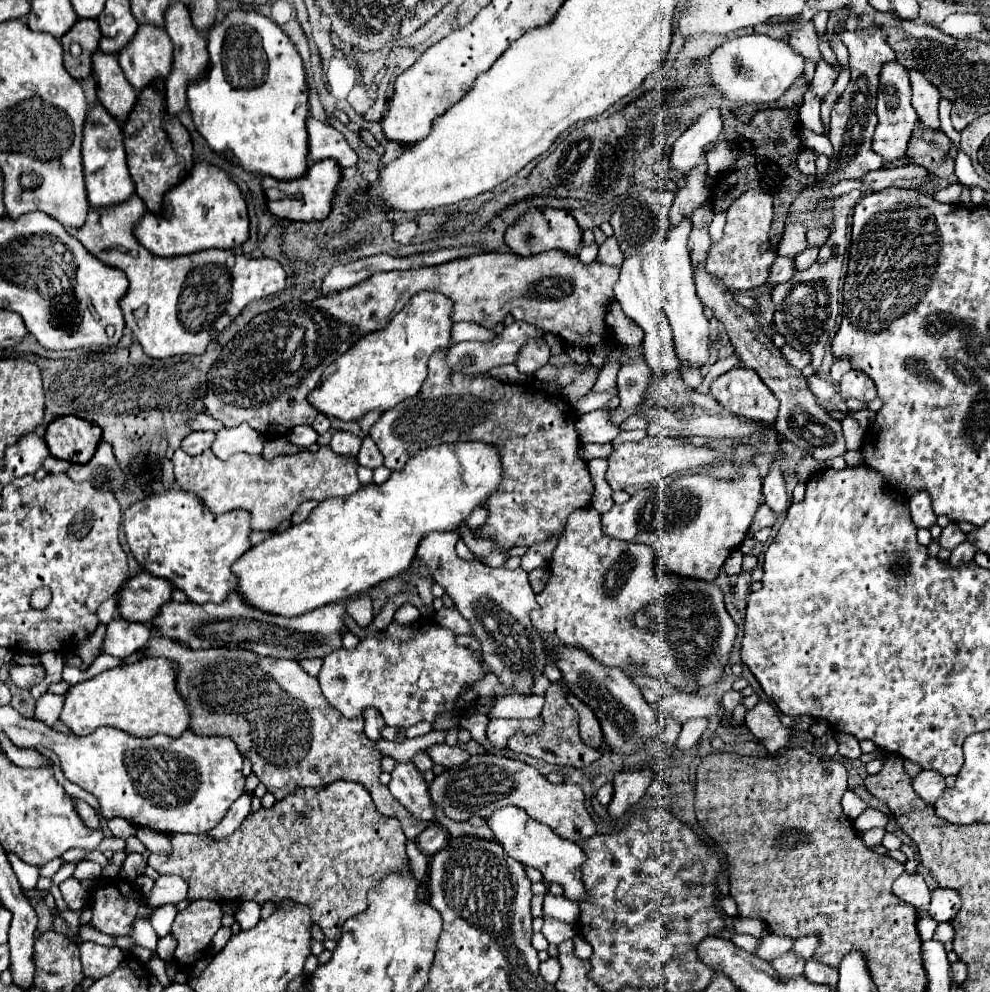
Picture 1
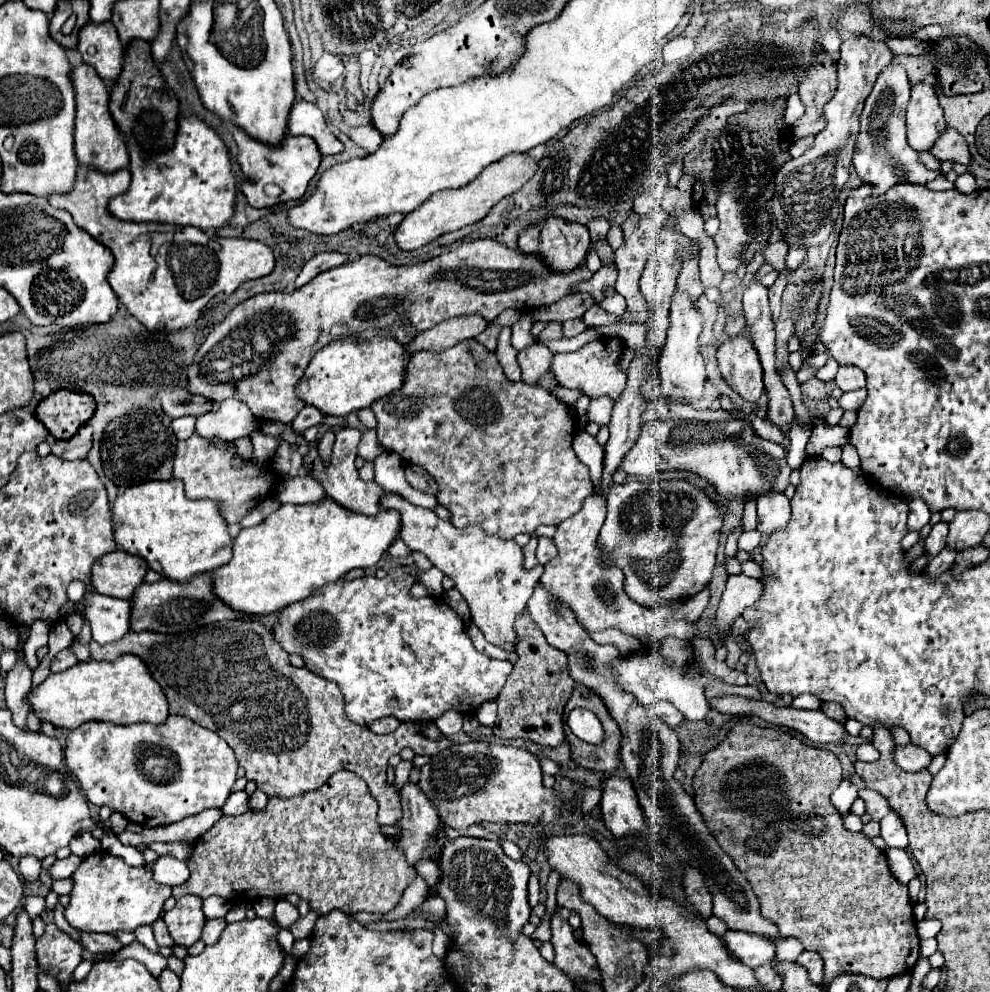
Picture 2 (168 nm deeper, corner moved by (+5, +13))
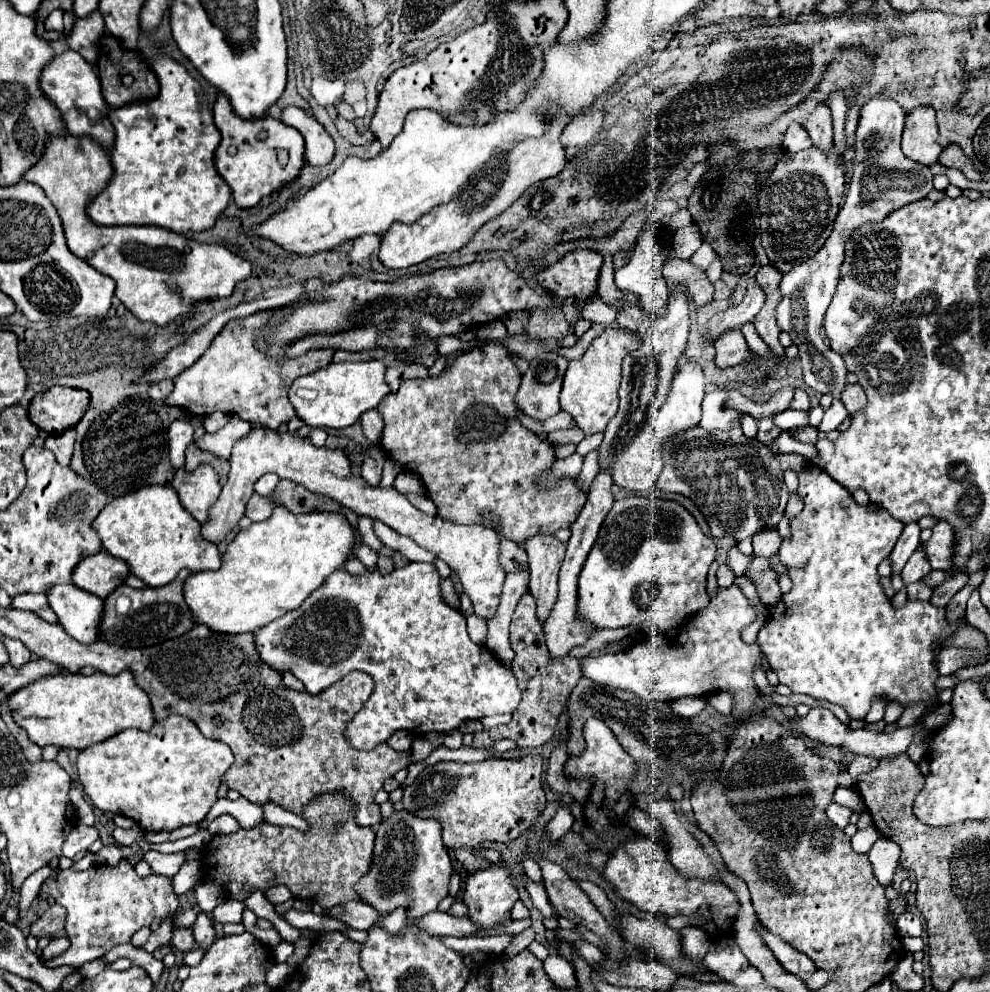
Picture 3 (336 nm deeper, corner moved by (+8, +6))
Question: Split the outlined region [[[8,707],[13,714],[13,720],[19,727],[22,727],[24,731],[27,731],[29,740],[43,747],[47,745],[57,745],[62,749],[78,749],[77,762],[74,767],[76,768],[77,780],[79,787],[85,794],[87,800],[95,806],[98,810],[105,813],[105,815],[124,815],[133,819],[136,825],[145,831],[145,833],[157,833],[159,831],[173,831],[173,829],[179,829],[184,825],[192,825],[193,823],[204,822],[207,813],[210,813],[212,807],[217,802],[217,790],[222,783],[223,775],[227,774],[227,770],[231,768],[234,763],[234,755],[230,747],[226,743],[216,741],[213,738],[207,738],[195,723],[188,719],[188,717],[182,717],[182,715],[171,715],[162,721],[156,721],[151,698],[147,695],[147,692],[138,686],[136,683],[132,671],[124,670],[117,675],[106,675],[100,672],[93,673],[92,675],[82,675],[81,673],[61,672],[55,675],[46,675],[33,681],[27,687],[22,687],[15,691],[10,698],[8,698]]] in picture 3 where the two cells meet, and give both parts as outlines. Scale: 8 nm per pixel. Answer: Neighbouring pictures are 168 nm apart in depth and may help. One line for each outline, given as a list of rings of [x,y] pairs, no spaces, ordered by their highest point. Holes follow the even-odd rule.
[[[124,670],[117,675],[106,675],[100,672],[92,675],[81,673],[61,672],[55,675],[46,675],[33,681],[27,687],[15,691],[8,698],[8,707],[13,714],[13,720],[24,731],[27,731],[29,740],[43,747],[57,745],[62,749],[84,749],[95,743],[100,743],[112,735],[129,728],[149,731],[156,723],[153,714],[151,698],[147,692],[138,686],[132,671]]]
[[[171,715],[156,721],[149,731],[124,729],[100,743],[80,749],[76,761],[78,784],[90,804],[105,815],[130,817],[145,833],[157,833],[204,822],[217,802],[217,790],[223,775],[234,763],[234,755],[226,743],[205,737],[188,717]]]

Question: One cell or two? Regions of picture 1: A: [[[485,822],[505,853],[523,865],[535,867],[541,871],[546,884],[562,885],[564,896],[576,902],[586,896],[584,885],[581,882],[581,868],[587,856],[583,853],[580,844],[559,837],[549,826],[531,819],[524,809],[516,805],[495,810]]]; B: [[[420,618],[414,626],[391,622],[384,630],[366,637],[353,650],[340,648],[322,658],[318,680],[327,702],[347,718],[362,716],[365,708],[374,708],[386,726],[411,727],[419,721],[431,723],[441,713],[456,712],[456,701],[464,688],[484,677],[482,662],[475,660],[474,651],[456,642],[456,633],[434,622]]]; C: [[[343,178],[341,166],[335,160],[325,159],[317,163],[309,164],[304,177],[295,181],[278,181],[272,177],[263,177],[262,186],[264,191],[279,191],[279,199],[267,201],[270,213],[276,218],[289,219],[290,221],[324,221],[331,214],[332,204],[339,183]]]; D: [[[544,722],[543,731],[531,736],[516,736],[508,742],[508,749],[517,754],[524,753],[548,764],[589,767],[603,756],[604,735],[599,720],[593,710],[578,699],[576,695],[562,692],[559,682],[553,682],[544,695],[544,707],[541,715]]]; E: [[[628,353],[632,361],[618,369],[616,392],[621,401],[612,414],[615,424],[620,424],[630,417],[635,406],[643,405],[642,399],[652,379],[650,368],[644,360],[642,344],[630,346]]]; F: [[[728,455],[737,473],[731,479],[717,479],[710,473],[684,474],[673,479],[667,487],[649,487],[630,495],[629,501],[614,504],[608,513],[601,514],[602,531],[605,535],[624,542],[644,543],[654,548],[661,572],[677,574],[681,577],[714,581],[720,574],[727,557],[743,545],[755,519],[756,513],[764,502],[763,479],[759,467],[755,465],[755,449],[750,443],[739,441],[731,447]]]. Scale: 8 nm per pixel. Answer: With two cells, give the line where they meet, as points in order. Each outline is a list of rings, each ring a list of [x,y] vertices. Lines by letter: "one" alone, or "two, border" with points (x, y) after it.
A: one
B: one
C: one
D: two, border (566, 694), (566, 702), (577, 715), (580, 739), (586, 745), (602, 750)
E: one
F: one

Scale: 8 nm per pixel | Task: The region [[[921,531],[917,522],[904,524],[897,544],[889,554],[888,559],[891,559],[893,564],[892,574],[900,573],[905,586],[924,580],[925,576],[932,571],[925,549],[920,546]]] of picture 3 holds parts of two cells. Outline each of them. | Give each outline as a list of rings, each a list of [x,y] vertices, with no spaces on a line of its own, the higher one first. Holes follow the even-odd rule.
[[[917,522],[904,524],[903,531],[899,536],[897,544],[888,558],[891,559],[893,564],[892,574],[901,574],[901,570],[905,563],[907,563],[907,560],[909,560],[913,552],[920,547],[920,543],[922,542],[919,539],[919,534],[921,531],[921,527],[919,527]]]
[[[920,546],[903,566],[901,578],[903,578],[904,585],[907,586],[915,581],[924,580],[930,571],[932,571],[930,561],[928,561],[924,547]]]

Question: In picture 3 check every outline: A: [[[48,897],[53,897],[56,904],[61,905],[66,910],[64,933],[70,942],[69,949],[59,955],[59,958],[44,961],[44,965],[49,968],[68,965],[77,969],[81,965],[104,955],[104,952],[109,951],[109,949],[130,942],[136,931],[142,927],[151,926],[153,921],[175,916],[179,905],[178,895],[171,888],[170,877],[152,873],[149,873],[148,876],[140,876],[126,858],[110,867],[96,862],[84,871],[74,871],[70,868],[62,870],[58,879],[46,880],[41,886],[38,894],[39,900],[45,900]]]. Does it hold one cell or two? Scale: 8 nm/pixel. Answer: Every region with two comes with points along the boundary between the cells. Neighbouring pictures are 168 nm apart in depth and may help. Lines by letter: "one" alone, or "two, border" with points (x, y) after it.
A: one

